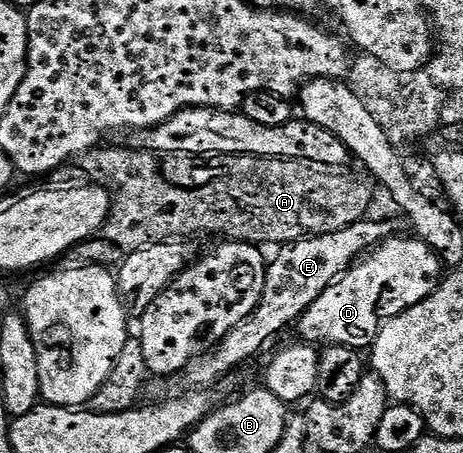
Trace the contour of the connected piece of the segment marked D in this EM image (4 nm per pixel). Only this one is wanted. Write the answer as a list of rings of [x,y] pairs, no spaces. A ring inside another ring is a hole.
[[[388,237],[362,256],[344,275],[323,290],[297,320],[298,338],[312,345],[370,348],[387,320],[425,301],[441,282],[441,264],[429,245],[419,239]]]

